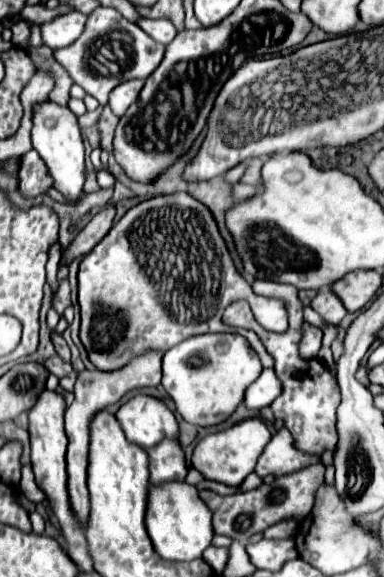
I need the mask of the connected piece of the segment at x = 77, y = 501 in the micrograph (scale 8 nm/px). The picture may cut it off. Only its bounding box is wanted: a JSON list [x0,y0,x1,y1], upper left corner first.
[64,351,162,527]

